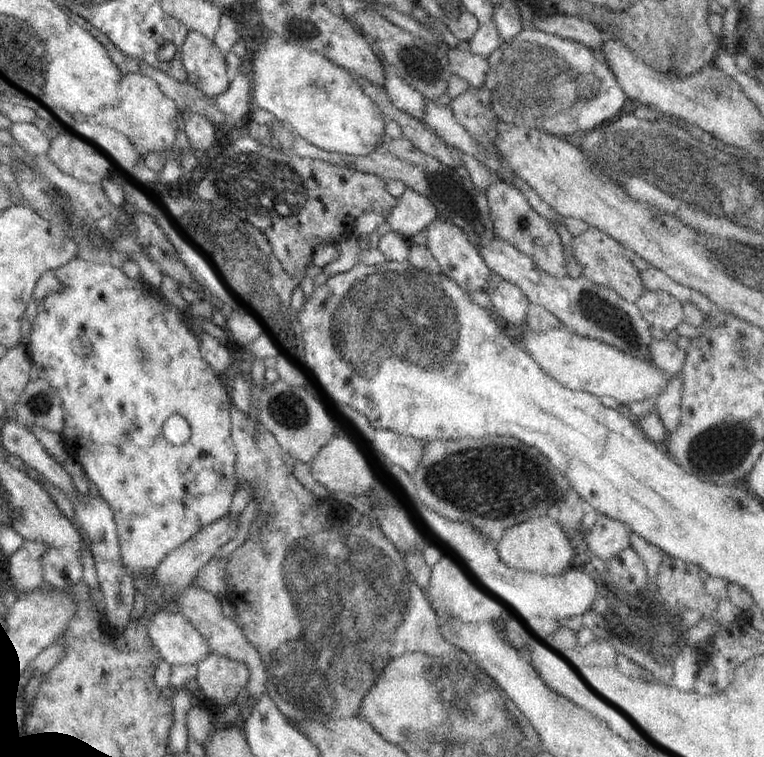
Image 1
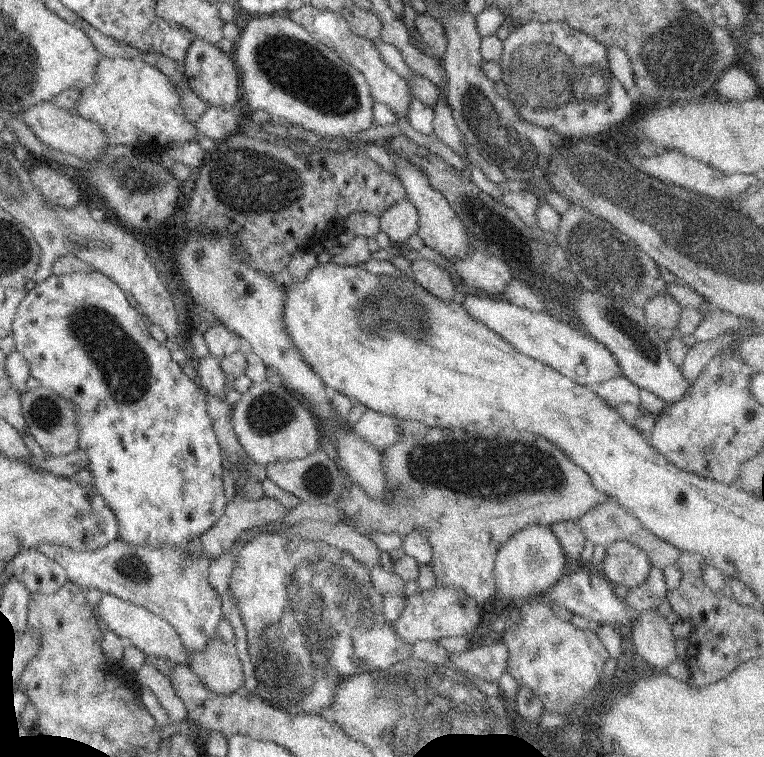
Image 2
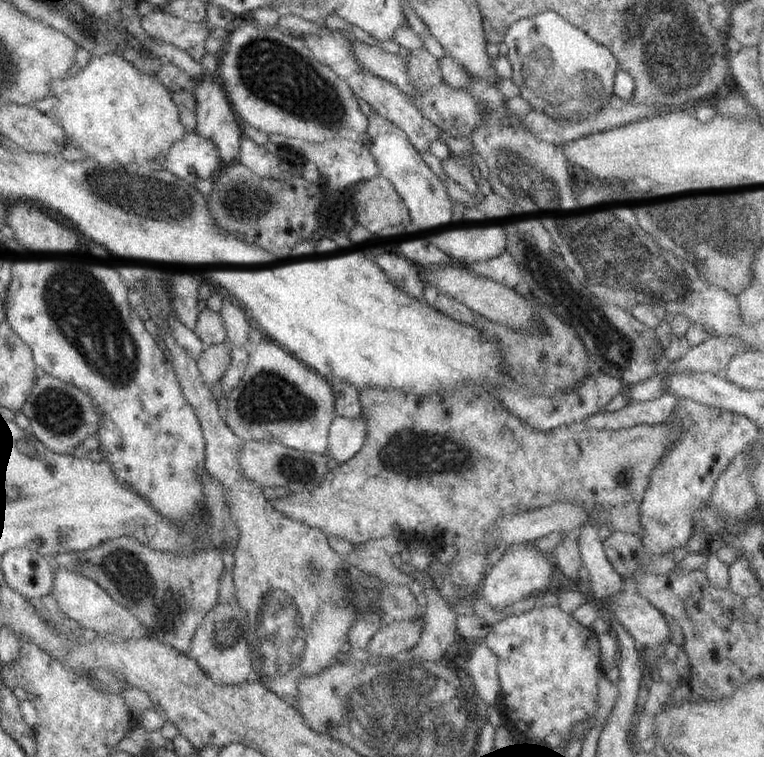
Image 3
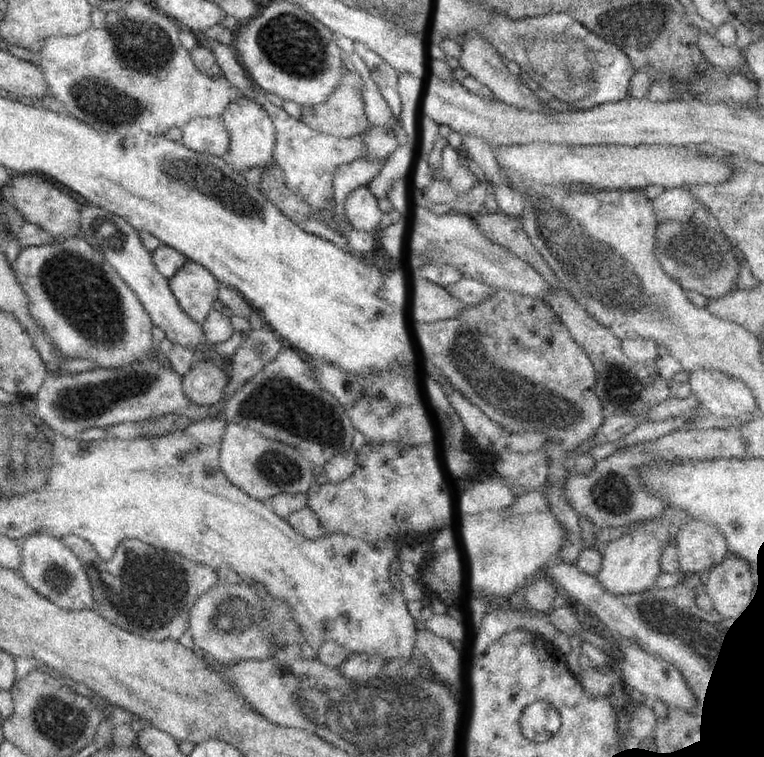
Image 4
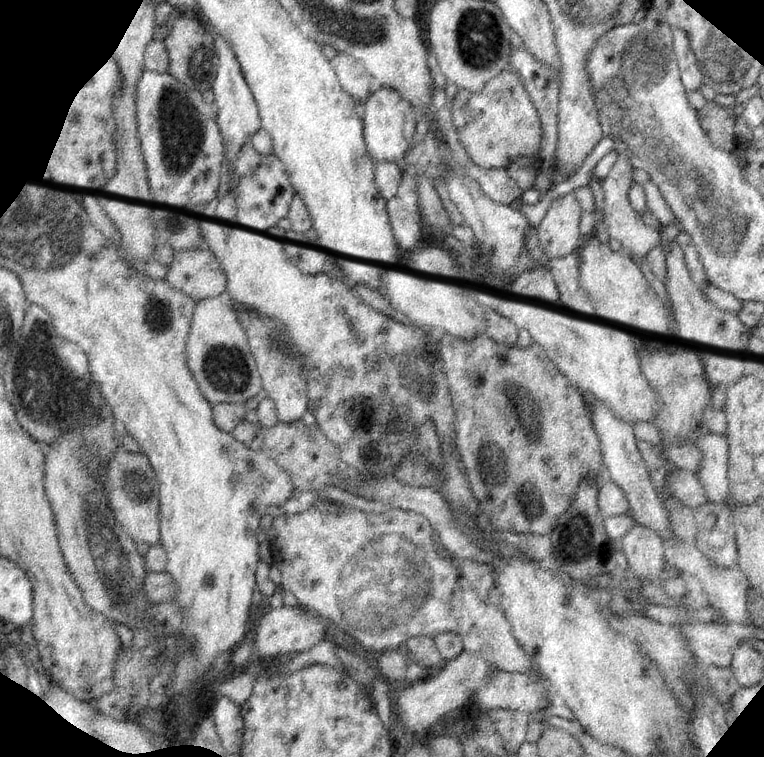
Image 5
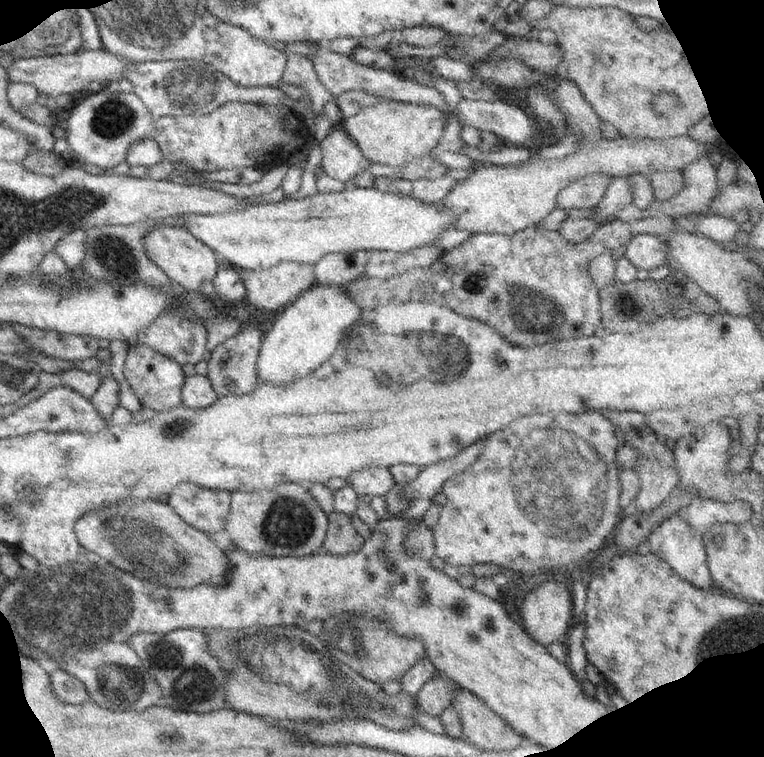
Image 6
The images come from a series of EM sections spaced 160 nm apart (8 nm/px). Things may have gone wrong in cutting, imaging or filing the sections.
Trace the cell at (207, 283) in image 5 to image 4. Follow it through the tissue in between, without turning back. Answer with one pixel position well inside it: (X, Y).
(204, 384)

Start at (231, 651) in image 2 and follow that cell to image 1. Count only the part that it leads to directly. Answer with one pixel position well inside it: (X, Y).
(217, 676)

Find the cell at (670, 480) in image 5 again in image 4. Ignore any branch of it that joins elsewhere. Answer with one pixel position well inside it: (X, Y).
(756, 309)

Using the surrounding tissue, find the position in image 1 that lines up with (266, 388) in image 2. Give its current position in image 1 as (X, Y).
(278, 376)

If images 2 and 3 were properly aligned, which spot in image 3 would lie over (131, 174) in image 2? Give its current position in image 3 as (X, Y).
(132, 191)

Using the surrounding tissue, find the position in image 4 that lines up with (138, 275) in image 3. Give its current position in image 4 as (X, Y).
(152, 279)

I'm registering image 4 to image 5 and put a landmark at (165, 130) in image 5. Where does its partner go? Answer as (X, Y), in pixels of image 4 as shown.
(62, 290)

